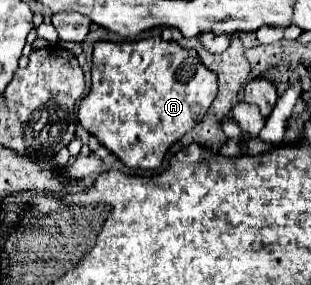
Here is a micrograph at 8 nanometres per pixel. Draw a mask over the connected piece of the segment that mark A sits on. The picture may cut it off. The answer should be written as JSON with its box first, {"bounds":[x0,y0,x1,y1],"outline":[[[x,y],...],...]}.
{"bounds":[77,37,217,169],"outline":[[[147,37],[139,41],[99,41],[93,45],[93,85],[89,95],[81,101],[77,117],[79,123],[99,139],[103,147],[115,153],[131,169],[159,169],[165,153],[177,143],[189,129],[193,129],[209,111],[217,83],[215,75],[207,71],[195,53],[195,49],[183,49],[175,41],[163,41],[161,37]]]}

